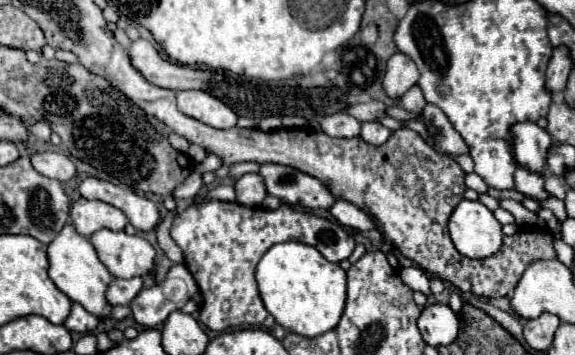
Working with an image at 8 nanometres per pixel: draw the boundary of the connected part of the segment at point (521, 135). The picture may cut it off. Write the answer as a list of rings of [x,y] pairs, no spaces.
[[[521,122],[511,128],[511,134],[517,164],[529,172],[543,176],[547,168],[547,150],[553,142],[549,132],[533,122]]]

